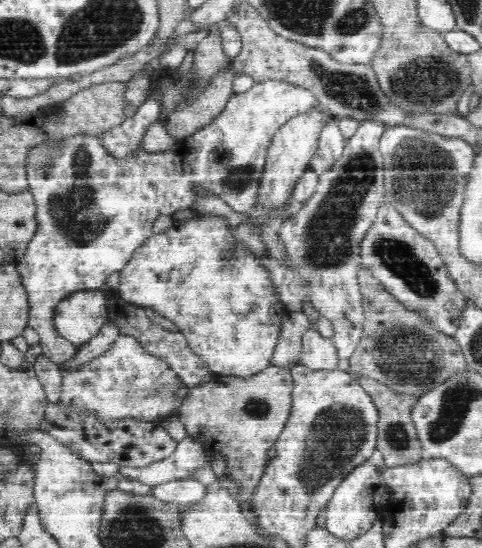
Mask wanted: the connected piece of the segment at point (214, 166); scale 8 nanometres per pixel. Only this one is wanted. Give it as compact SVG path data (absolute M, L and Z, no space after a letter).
M273 78L254 82L247 91L231 95L222 110L203 125L207 127L207 135L198 130L193 135L195 139L201 137L203 145L207 139L207 157L199 157L189 151L185 153L180 143L173 152L153 155L144 150L131 159L116 161L104 153L98 138L89 133L75 133L56 140L45 137L42 142L29 146L24 153L24 170L28 189L32 191L37 205L39 231L35 233L33 242L29 243L27 254L17 268L29 294L31 309L28 326L39 335L38 345L43 350L42 355L57 365L75 355L78 347L62 337L55 326L55 311L59 303L71 294L99 287L110 273L121 271L135 248L153 234L151 228L159 215L173 215L177 210L193 206L195 185L222 198L235 211L249 212L259 199L267 151L275 132L295 112L306 110L313 104L317 104L317 100L309 91L287 80Z

